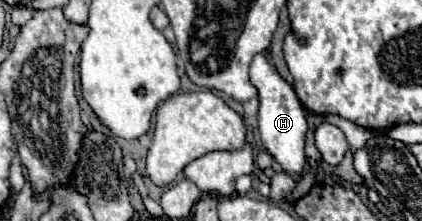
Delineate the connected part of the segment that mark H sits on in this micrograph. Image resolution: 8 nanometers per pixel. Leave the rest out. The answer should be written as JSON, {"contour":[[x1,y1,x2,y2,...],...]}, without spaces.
{"contour":[[256,55,250,65,250,81,258,89,260,97,260,111,258,111,258,129,260,139,266,151,280,163,280,167,296,177,306,167,306,155,304,155,304,135,306,135,306,115,304,109,294,93,294,89,278,75,274,65,270,65,268,57]]}

